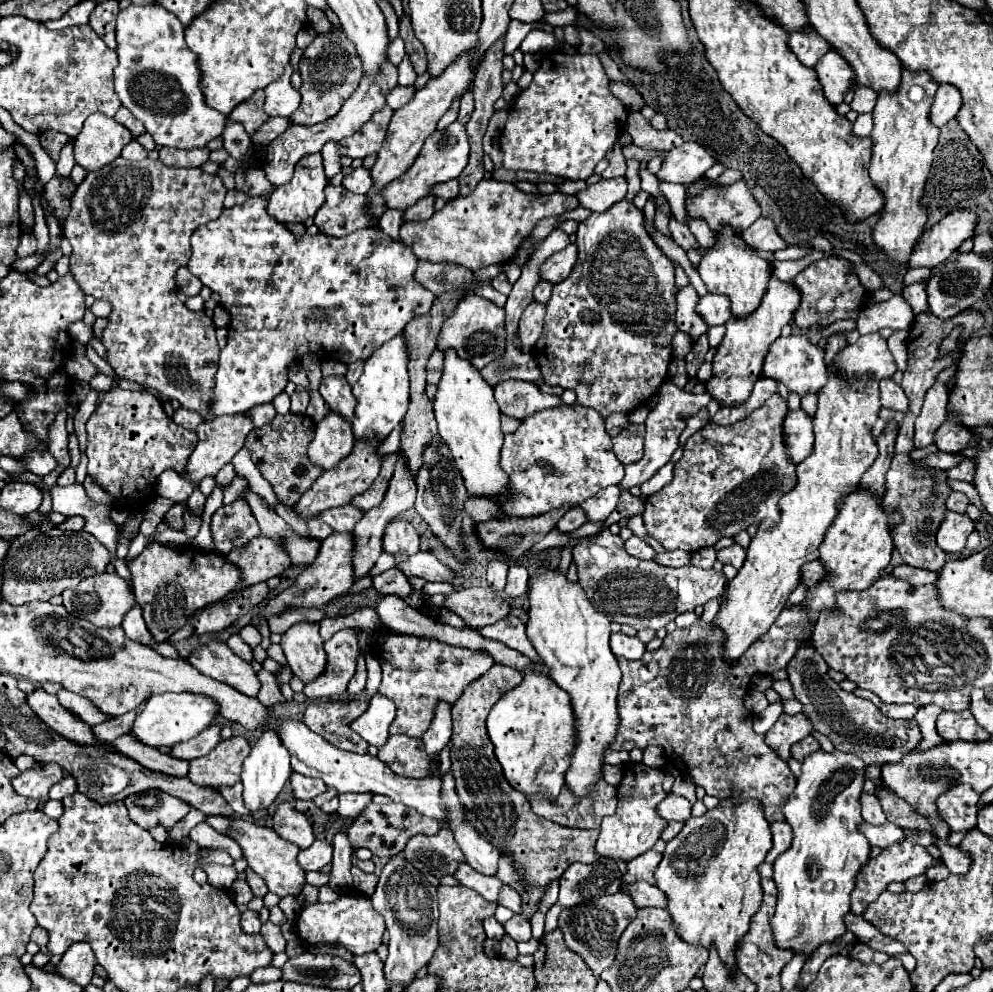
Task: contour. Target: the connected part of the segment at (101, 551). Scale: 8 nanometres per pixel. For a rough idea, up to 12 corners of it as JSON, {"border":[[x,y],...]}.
{"border":[[27,531],[9,547],[3,599],[49,601],[103,573],[87,531]]}

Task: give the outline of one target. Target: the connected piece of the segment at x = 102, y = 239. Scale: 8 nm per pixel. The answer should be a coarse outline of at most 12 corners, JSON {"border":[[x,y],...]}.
{"border":[[117,159],[63,225],[119,377],[207,411],[219,345],[175,289],[223,211],[201,169]]}

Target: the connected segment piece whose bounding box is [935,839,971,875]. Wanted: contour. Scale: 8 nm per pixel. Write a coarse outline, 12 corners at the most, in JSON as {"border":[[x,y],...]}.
{"border":[[949,839],[935,841],[951,875],[969,871],[965,849]]}

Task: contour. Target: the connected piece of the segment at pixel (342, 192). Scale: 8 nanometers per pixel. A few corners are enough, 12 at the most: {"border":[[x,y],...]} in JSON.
{"border":[[327,183],[319,233],[345,237],[373,217],[345,187]]}

